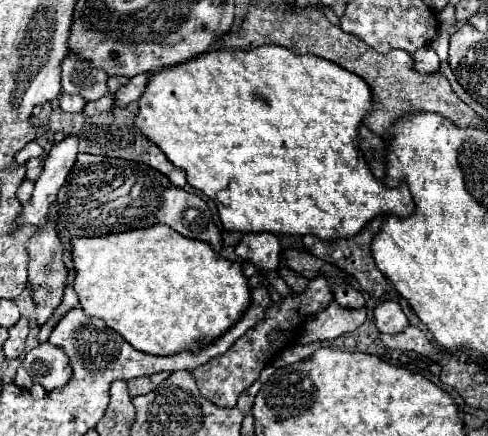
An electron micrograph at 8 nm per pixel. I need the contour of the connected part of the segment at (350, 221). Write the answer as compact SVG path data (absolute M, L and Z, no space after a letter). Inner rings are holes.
M259 46L257 50L213 50L199 58L187 60L183 64L175 64L173 68L155 72L139 100L139 114L135 120L139 130L151 142L155 142L175 166L187 172L187 182L193 188L207 194L215 204L219 204L219 216L225 230L243 232L243 234L255 234L255 232L273 232L273 234L289 234L289 236L311 234L321 240L333 240L333 238L351 238L359 234L365 228L365 224L371 222L375 216L411 216L415 212L411 194L383 186L371 174L357 146L359 128L363 124L365 114L369 114L371 106L373 106L373 98L371 98L369 84L361 80L357 74L343 70L335 62L321 60L315 56L299 56L281 46Z

